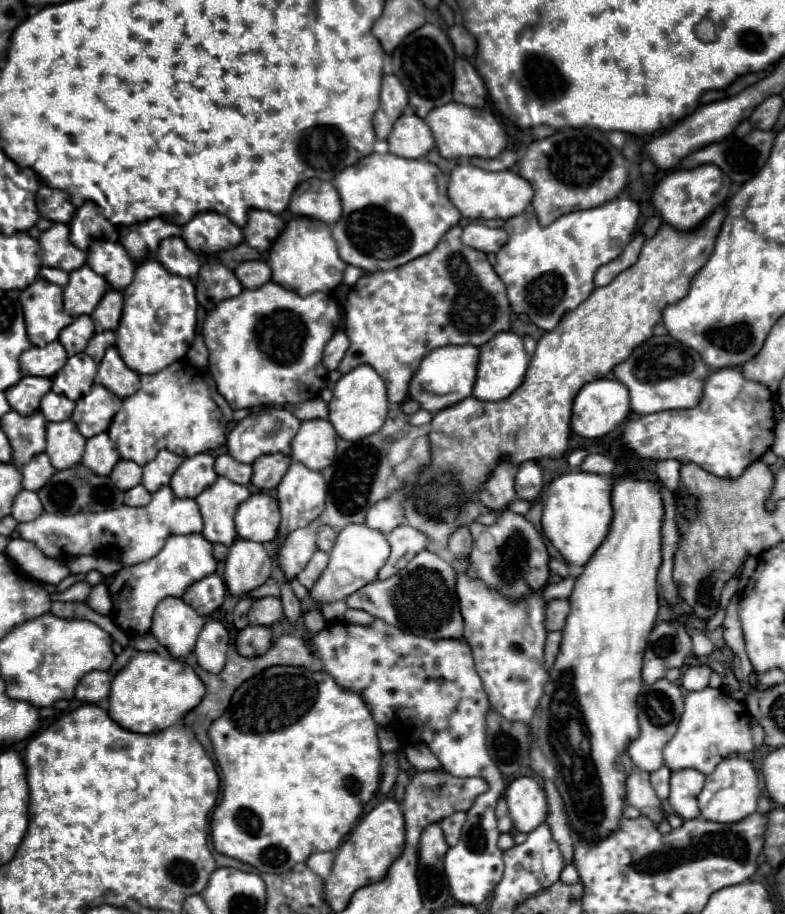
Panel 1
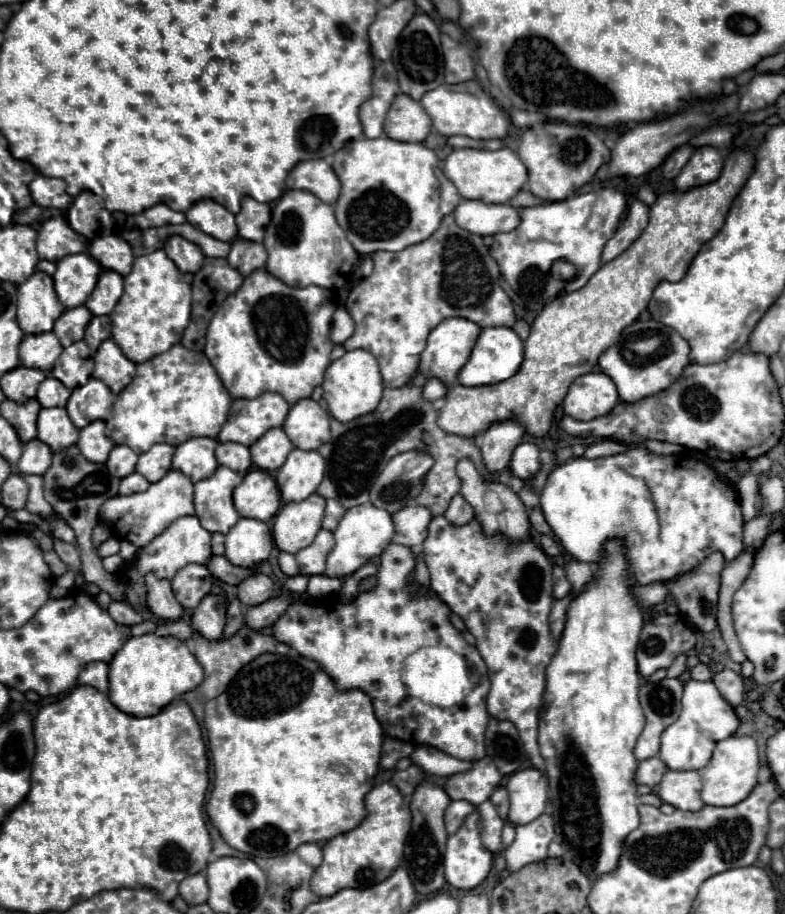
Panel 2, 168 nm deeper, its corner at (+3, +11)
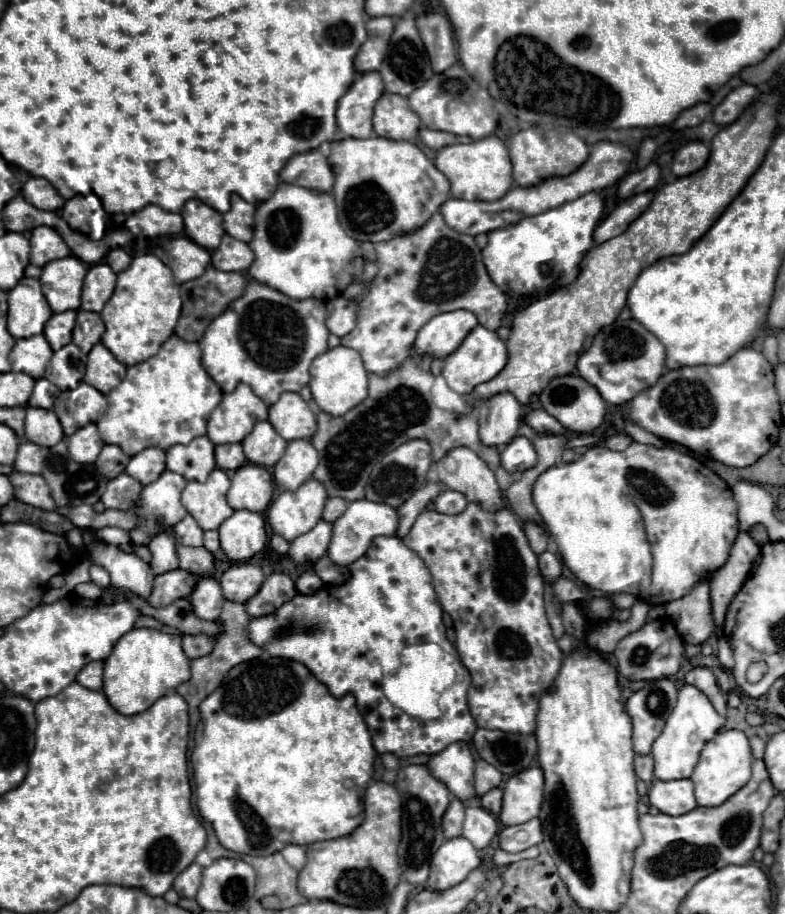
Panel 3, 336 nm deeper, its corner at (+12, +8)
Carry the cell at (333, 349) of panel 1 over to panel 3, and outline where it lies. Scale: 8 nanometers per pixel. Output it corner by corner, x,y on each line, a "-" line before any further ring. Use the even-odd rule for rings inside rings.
342,296
326,302
326,328
336,336
346,336
356,326
356,302

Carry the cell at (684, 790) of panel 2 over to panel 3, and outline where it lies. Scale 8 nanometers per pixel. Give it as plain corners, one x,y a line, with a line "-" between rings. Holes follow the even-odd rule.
654,780
648,800
650,806
670,816
680,816
696,808
692,780

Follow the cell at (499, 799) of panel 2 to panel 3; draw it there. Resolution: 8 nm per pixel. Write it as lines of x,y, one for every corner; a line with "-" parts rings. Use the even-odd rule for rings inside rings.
494,788
494,790
486,792
480,798
480,804
482,804
482,808
486,808
488,812
492,812
496,816
500,812
500,808
502,808
502,790
500,788

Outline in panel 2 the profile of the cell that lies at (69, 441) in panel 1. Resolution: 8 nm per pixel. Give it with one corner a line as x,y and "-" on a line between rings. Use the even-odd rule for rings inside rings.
61,407
41,409
37,417
37,437
47,443
53,451
73,445
79,439
77,427
71,423
69,415

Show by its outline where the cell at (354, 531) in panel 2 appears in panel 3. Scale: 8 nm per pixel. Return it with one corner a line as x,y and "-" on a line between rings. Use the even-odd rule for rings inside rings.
356,500
350,502
346,512
338,518
338,522
332,524
332,540
328,546
328,558
332,564
338,566
350,566
362,554
366,554
370,542
378,536
394,536
398,528
398,514
394,508
380,504
380,502
368,502
368,500

